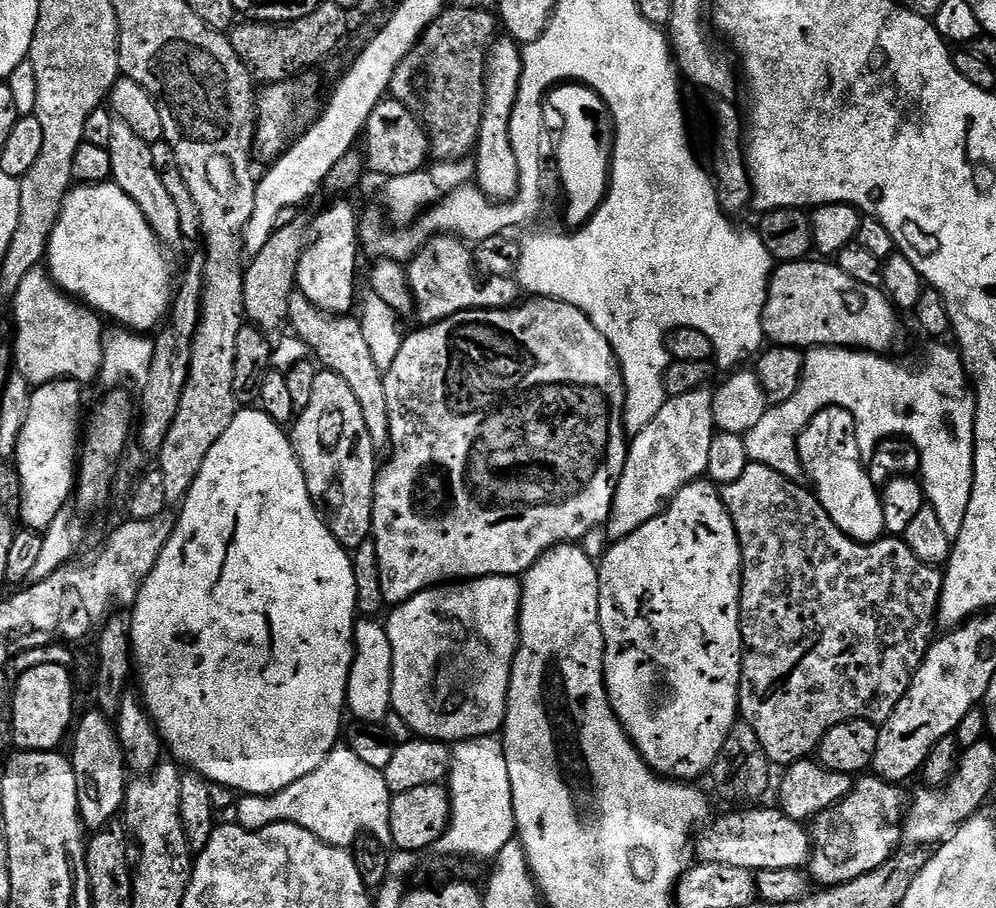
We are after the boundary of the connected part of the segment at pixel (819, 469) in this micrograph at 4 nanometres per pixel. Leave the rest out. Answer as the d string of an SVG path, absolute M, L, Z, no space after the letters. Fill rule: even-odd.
M823 415L815 416L808 425L798 444L799 459L808 460L808 472L813 480L811 483L820 499L824 501L824 507L836 519L836 523L861 542L879 540L888 528L884 497L881 489L876 489L871 474L864 469L864 464L860 461L860 448L851 436L852 424L848 420L840 420L837 424L830 425L827 440L820 433L824 428L824 419Z

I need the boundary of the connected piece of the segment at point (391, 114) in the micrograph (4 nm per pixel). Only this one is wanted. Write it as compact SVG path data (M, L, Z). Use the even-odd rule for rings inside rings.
M392 99L381 101L375 108L368 119L364 135L365 142L368 142L366 154L369 165L371 167L373 165L384 178L404 177L406 174L424 170L429 163L428 151L431 150L433 144L425 121L419 115L416 117L404 103Z

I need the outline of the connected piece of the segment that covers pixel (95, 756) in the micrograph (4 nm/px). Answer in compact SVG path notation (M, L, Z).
M95 711L86 713L81 720L79 717L78 723L75 725L76 756L74 755L74 758L76 761L76 771L80 778L80 807L82 815L89 829L99 830L113 823L121 815L122 809L125 807L125 796L130 785L130 778L128 778L128 776L130 777L130 767L129 761L126 759L125 747L121 743L121 733L118 731L117 725L114 726L108 721L110 716L107 711Z

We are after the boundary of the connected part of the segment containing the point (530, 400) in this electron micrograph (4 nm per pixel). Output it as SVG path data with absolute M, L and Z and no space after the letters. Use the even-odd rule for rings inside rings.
M525 299L519 306L511 308L471 308L468 312L459 312L437 324L417 327L417 332L409 336L407 333L403 337L396 360L390 365L390 372L396 375L400 400L405 410L416 419L416 425L404 448L398 449L389 458L385 468L383 465L379 469L372 515L372 532L381 539L382 550L387 557L382 566L386 571L384 596L386 600L388 598L389 605L405 604L427 588L449 582L481 576L519 577L552 548L559 544L583 541L583 536L590 535L595 528L603 529L608 523L620 473L628 461L630 447L624 426L626 381L621 361L608 341L608 335L581 308L561 300L532 299L536 300Z

